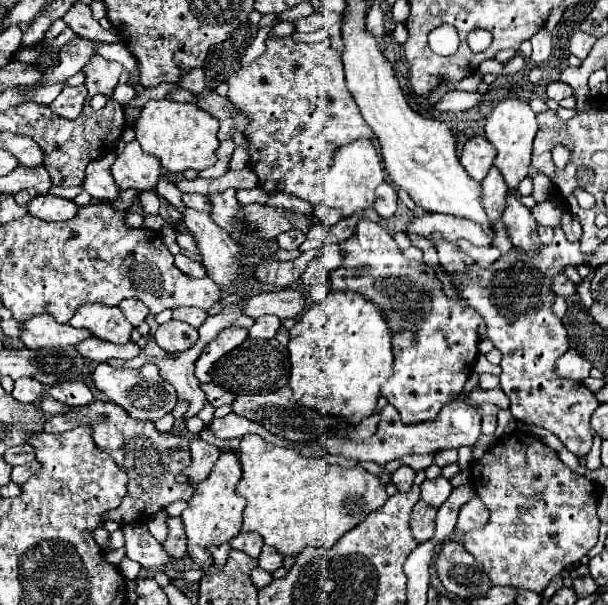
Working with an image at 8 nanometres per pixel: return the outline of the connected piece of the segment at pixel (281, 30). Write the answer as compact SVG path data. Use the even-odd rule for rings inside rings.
M277 23L269 31L269 37L291 37L293 33L295 33L295 25L293 23Z

